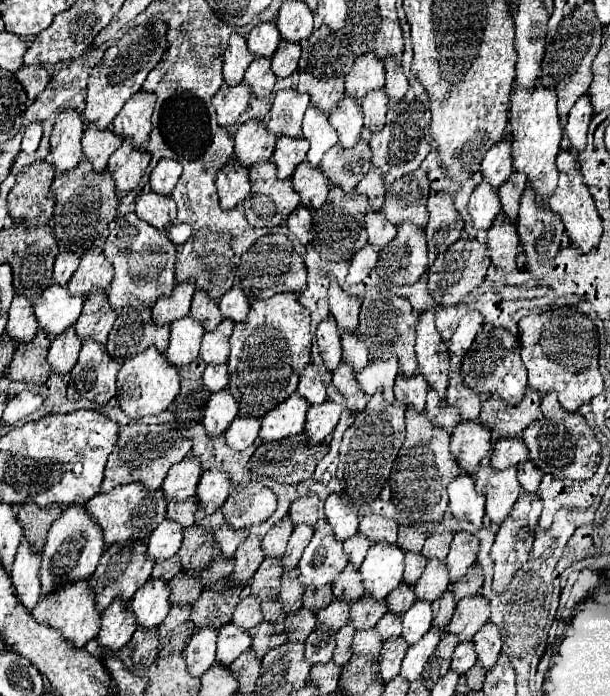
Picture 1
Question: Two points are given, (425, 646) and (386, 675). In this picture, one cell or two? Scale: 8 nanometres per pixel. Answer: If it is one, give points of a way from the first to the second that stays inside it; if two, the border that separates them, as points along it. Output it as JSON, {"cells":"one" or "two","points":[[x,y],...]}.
{"cells":"two","points":[[400,674],[403,659],[405,658],[405,655],[407,654],[407,651],[409,650],[410,646]]}

